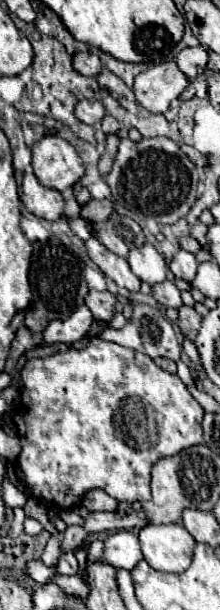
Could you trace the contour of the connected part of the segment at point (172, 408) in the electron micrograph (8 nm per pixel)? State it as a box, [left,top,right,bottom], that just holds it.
[16,337,204,509]

